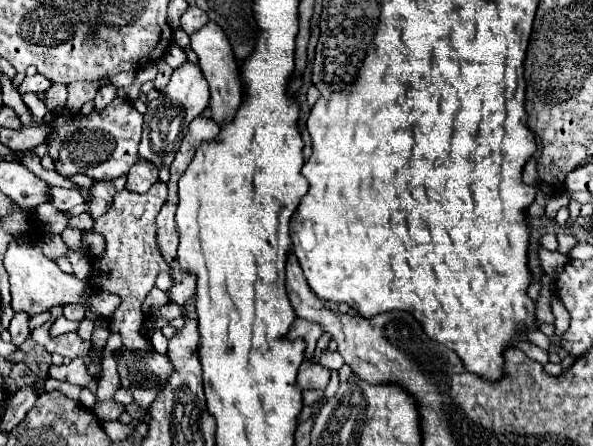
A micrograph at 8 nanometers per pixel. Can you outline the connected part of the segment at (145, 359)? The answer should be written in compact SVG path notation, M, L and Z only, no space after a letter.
M125 351L125 361L117 361L121 385L133 391L135 403L147 409L159 393L159 385L167 381L171 365L167 357L157 351Z

